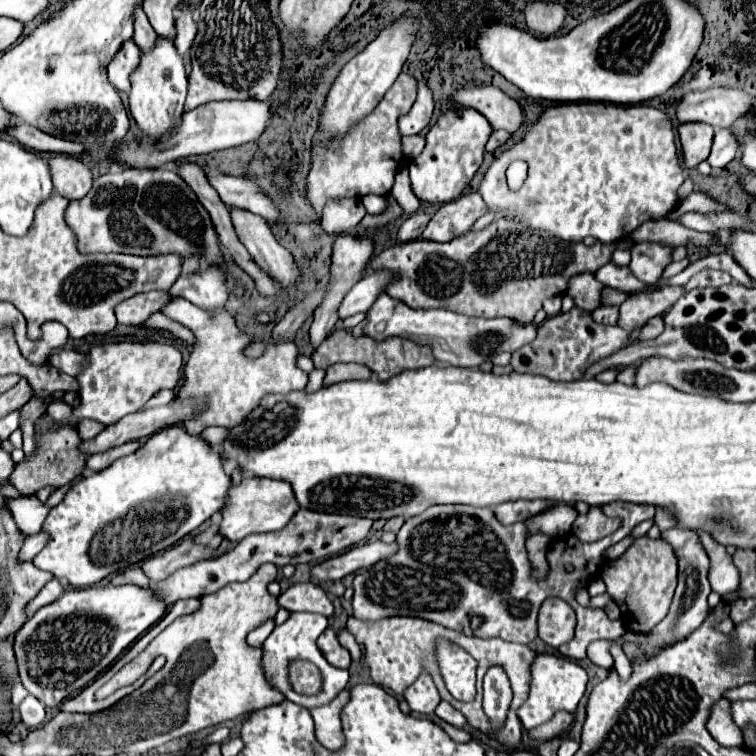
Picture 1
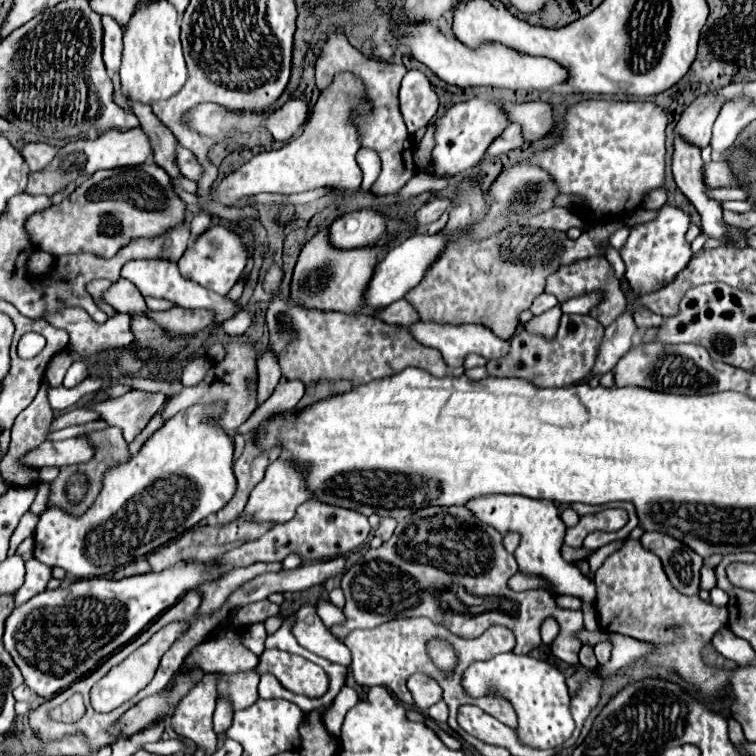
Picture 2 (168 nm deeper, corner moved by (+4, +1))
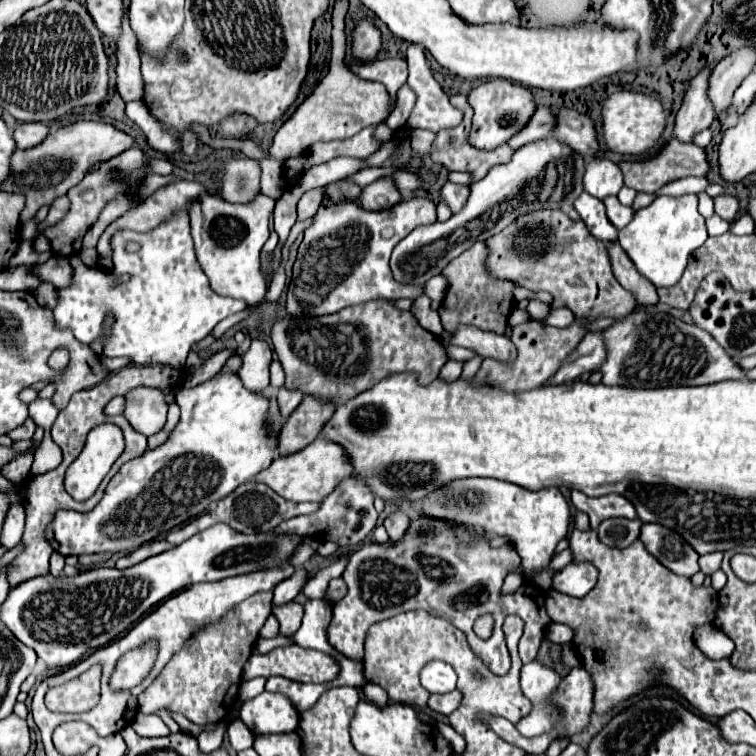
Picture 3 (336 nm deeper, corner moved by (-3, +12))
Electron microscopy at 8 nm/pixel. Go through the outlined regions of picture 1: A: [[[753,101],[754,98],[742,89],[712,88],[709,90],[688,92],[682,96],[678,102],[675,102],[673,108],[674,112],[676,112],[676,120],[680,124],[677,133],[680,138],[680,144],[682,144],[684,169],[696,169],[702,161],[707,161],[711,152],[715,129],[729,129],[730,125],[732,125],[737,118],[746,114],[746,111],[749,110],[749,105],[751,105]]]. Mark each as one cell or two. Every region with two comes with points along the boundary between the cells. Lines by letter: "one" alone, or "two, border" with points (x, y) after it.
A: two, border (680, 124), (685, 122), (702, 122), (708, 123), (714, 129)

